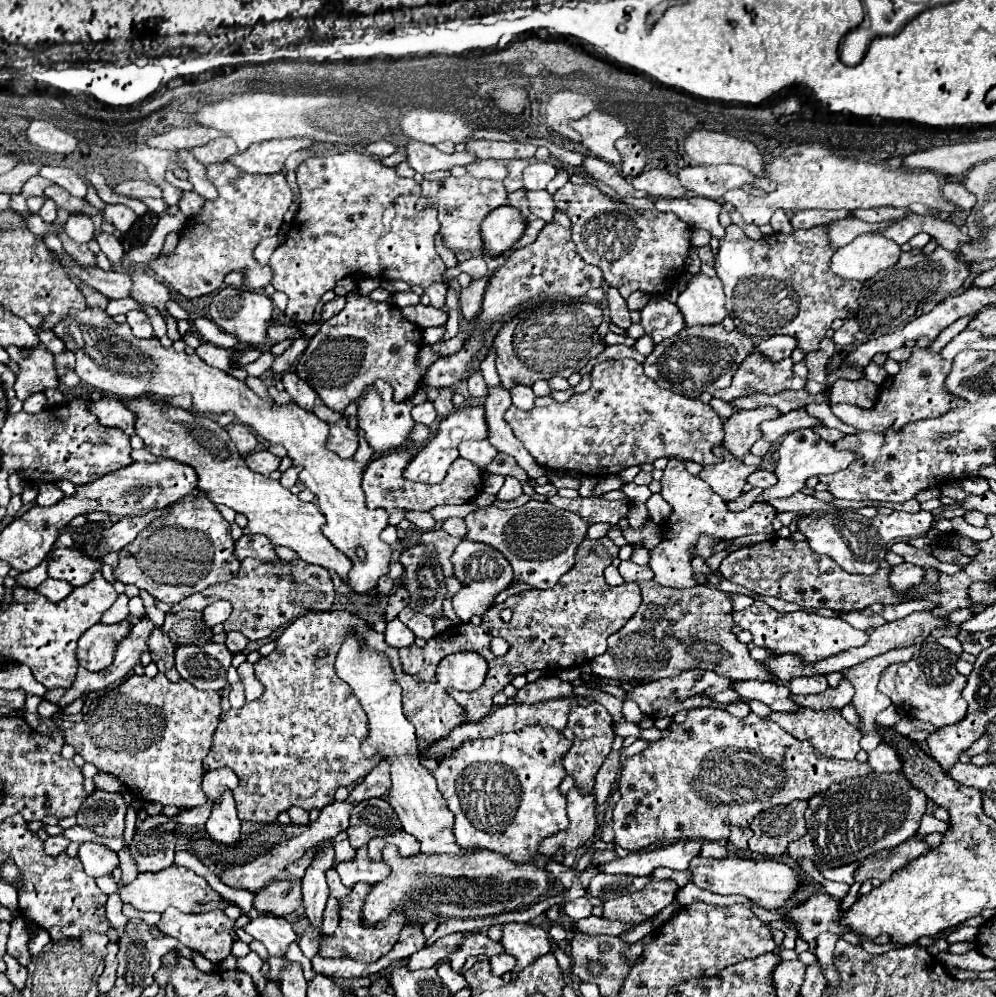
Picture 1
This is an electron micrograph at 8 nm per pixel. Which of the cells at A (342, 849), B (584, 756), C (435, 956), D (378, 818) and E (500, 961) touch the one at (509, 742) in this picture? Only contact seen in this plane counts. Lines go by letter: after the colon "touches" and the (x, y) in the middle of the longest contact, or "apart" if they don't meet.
A: apart
B: touches (561, 759)
C: apart
D: apart
E: apart

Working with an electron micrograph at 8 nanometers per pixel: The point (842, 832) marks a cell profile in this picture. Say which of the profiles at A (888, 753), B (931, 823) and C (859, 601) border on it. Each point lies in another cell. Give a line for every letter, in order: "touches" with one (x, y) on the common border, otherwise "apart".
A: touches (886, 772)
B: touches (919, 823)
C: apart

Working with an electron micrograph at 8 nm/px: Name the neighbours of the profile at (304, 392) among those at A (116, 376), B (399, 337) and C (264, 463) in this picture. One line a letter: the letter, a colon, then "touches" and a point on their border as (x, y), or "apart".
A: touches (302, 407)
B: touches (308, 385)
C: apart

